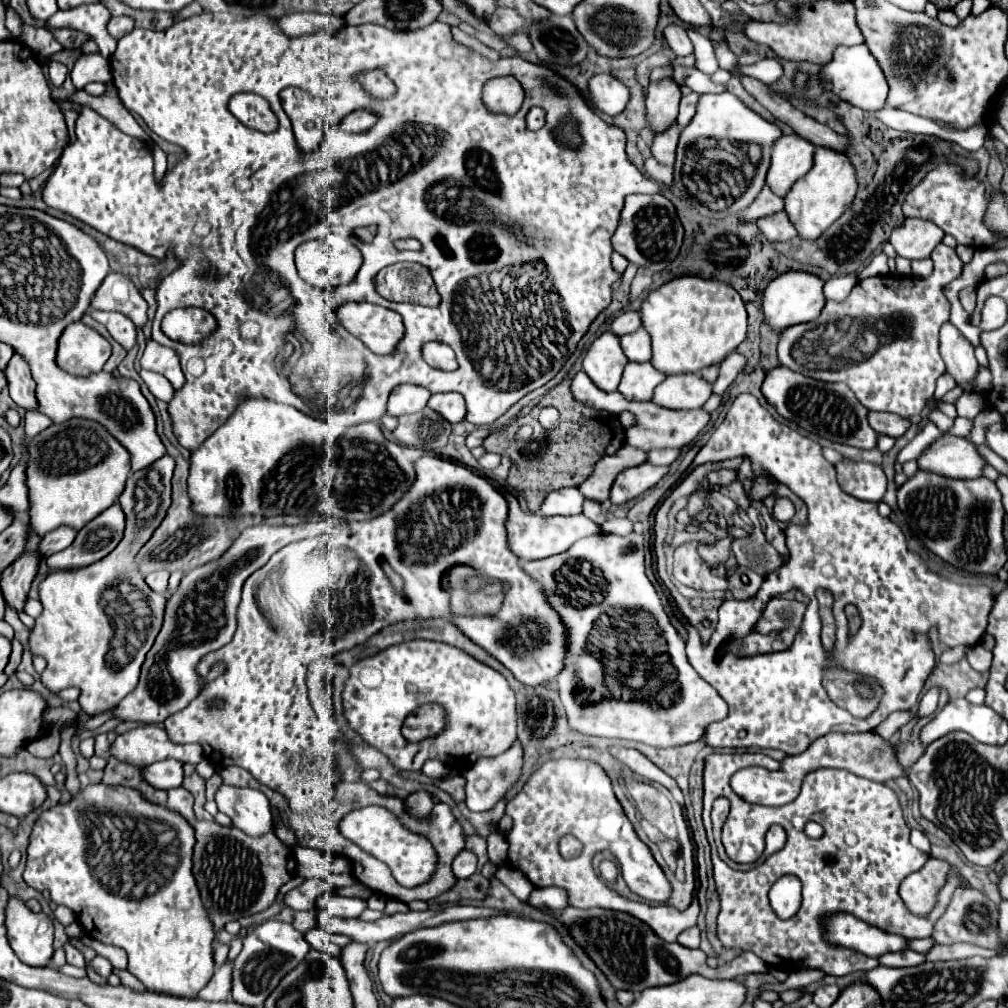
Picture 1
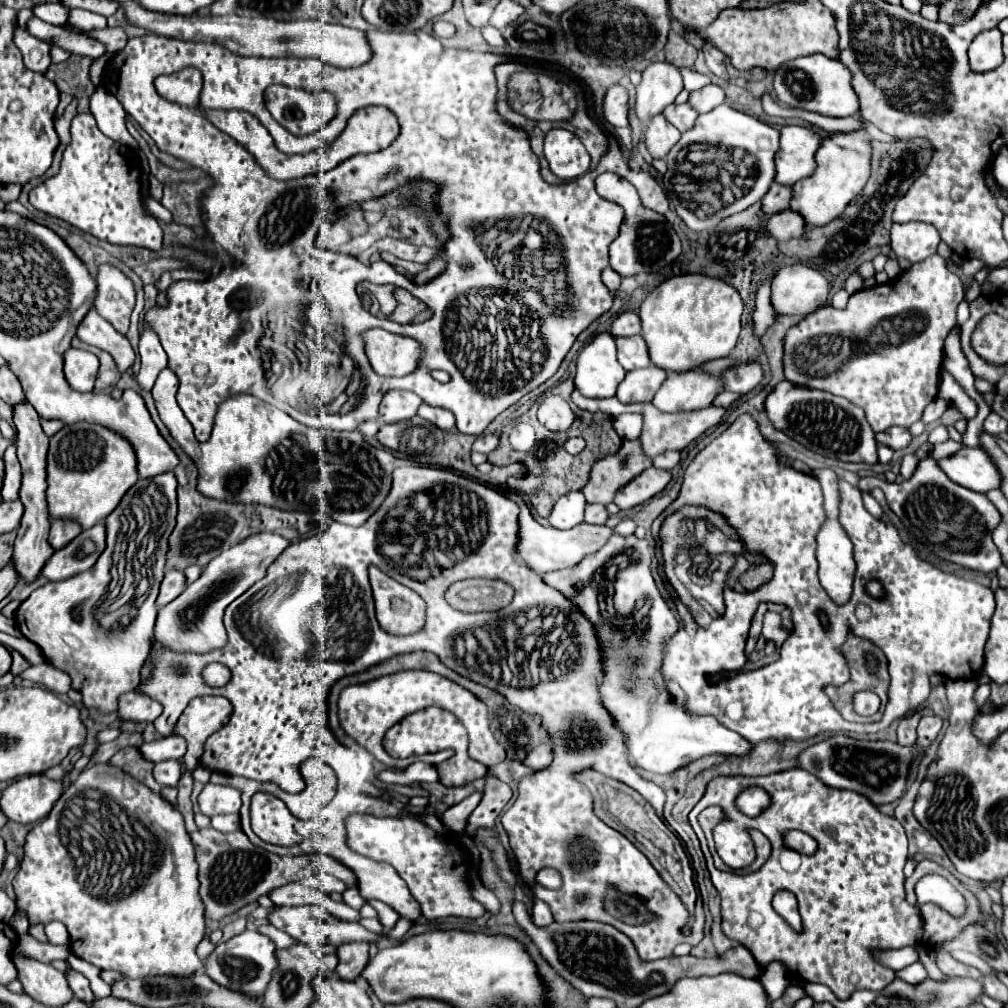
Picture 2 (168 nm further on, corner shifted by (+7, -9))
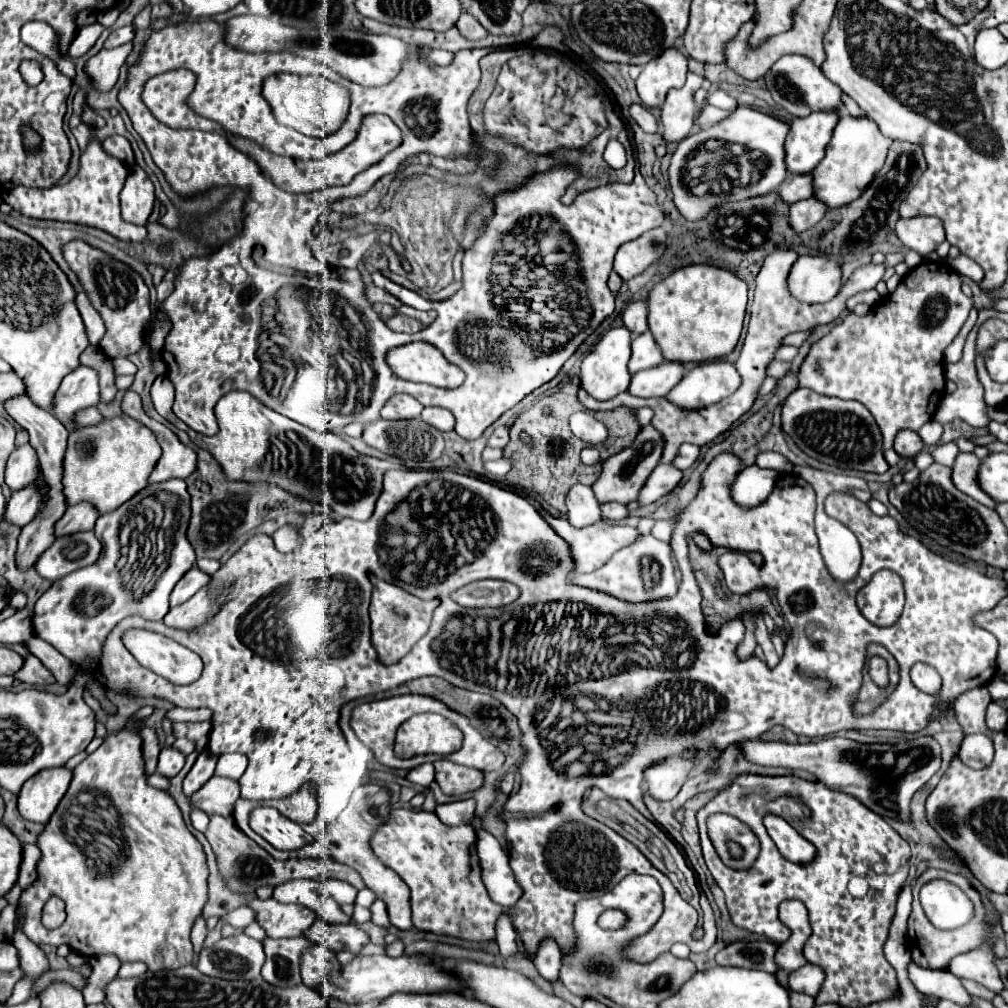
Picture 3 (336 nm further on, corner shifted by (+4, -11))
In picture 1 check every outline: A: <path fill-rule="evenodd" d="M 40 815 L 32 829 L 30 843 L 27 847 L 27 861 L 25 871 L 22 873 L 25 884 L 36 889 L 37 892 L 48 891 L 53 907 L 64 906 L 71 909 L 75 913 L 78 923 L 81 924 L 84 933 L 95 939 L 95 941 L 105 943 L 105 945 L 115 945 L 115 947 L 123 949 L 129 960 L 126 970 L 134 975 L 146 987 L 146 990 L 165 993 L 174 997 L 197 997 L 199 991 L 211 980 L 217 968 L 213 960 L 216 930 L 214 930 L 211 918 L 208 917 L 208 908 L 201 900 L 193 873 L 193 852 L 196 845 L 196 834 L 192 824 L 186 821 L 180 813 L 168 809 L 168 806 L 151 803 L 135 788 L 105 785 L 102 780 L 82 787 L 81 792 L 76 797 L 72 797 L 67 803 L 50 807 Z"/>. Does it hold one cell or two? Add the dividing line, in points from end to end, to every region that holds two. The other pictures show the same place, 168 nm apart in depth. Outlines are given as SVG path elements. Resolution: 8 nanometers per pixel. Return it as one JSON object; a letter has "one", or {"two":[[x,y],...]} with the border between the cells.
{"A":"one"}

